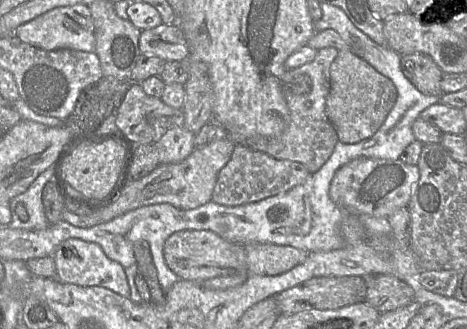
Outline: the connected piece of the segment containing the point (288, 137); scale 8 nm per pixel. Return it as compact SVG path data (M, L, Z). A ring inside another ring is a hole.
M325 47L317 50L312 62L286 70L282 77L282 93L290 112L288 126L277 138L250 137L243 144L275 159L299 162L311 174L318 171L330 158L339 141L326 114L326 100L331 87L330 67L337 55L336 48Z

